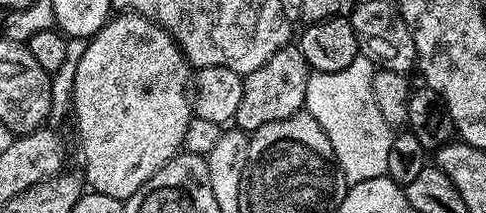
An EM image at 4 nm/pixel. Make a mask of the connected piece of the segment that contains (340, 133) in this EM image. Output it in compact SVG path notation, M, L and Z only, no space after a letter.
M359 56L356 60L352 60L352 64L348 64L348 68L340 68L340 72L314 72L308 80L305 113L314 117L320 128L324 128L324 136L328 136L332 144L334 158L342 169L347 183L350 184L381 178L388 168L388 152L392 149L394 134L384 116L380 116L380 108L376 108L376 96L372 92L375 73L375 63Z

